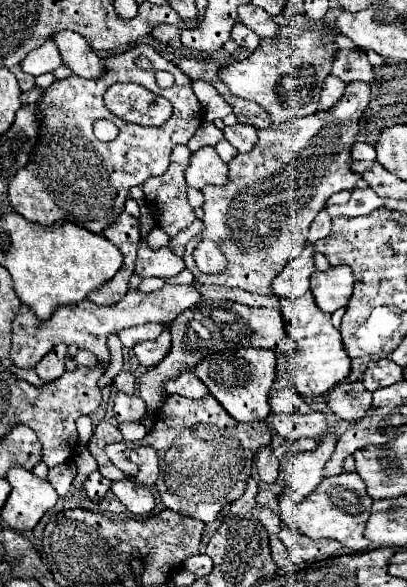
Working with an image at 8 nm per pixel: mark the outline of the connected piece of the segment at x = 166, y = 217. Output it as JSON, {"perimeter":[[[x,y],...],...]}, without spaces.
{"perimeter":[[[177,144],[177,146],[173,148],[171,164],[169,164],[167,172],[161,174],[161,176],[157,176],[157,178],[145,180],[145,182],[141,184],[141,188],[143,188],[143,192],[145,192],[145,200],[147,200],[147,204],[151,206],[153,216],[157,218],[157,224],[159,224],[169,236],[175,236],[179,230],[187,228],[187,226],[195,220],[193,208],[191,208],[189,202],[187,202],[187,184],[185,184],[185,176],[183,176],[185,168],[187,168],[187,164],[189,164],[189,158],[191,158],[191,150],[189,150],[187,146],[183,146],[183,144]]]}

